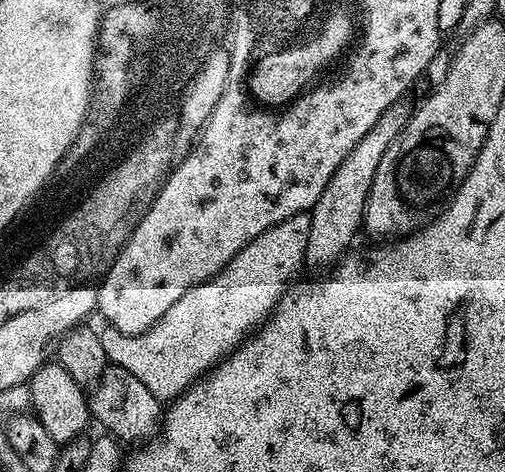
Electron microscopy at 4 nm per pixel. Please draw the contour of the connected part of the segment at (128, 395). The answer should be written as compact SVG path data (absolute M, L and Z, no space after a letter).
M106 368L96 389L88 398L90 416L106 430L112 438L129 445L141 445L152 440L160 430L163 417L162 402L156 398L143 382L127 370Z

